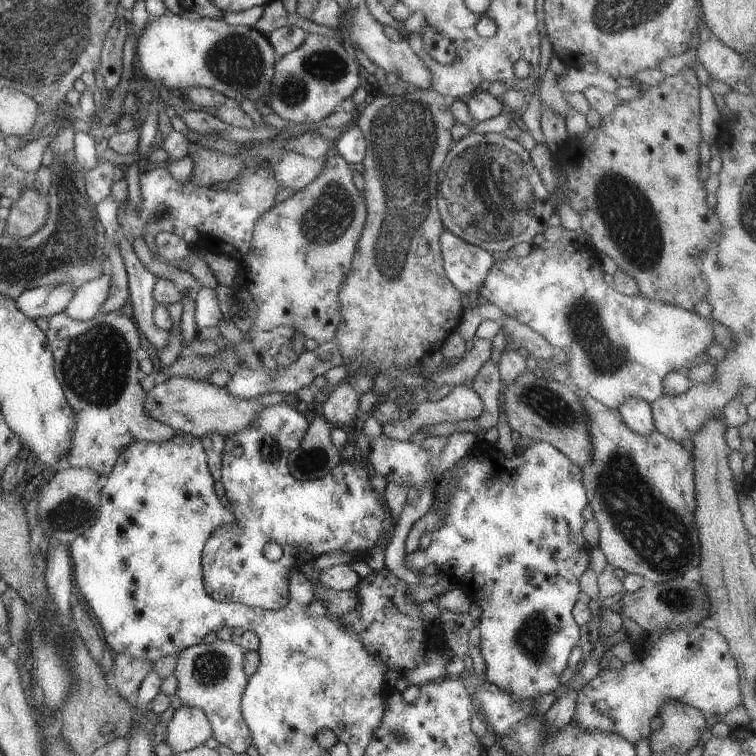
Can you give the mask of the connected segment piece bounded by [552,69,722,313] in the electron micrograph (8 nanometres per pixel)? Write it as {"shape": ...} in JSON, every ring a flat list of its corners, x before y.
{"shape":[[687,69,682,74,676,76,668,75,659,85,654,85,648,92,638,92,635,99,622,101,615,108,612,114,603,118,602,124,598,128,589,126,588,132,578,136,573,141,566,143,566,148,562,154,556,154,552,159,556,168,564,173,568,180,567,193,570,196,571,205,579,212,581,216,581,232,587,232,592,237,591,246,595,252,604,253,610,256,628,276,636,280,639,286,639,292,642,296,650,300,660,301,669,305,674,305,687,311,694,311,695,305,702,300,706,300,709,293,709,286,704,281,701,273,701,262,705,249,722,237,721,220,715,209,708,207,706,203,707,188,705,182,698,175,700,162,698,156,698,146,702,141,700,134,700,82,696,73,692,69]]}

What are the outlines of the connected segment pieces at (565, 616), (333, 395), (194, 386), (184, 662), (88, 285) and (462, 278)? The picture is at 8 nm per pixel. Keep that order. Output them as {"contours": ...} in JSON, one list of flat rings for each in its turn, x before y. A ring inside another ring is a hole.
{"contours":[[[478,441,472,450,461,458,451,469,442,474,442,478,435,482,434,502,439,502,439,506,446,508,441,515,444,517,444,526,432,532,433,539,430,546,425,549,418,549,406,555,406,568,415,573,421,573,430,563,436,564,441,570,447,571,449,576,460,577,465,582,466,594,475,602,482,613,480,623,481,643,480,652,484,657,487,666,488,682,499,686,501,689,512,693,516,699,536,700,542,694,548,694,553,690,558,691,560,675,569,666,569,656,572,649,578,645,580,640,580,627,574,620,572,611,574,605,579,601,580,594,579,578,589,567,590,552,586,548,586,540,582,536,582,527,586,523,582,518,582,510,589,504,586,489,583,483,583,472,581,466,574,464,565,454,562,454,555,446,546,441,530,441,530,446,524,450,518,450,520,456,506,458,502,451,494,445]],[[349,374,330,394,323,397,323,417,334,427,352,426,360,406,359,392,347,382]],[[170,377,162,384,147,392,144,408,154,420,171,426,176,432,190,433,202,438,204,434,218,432,224,438,243,431,264,408,256,399,241,399,231,395,226,387,219,387,206,381,197,381,182,377]],[[217,639,211,644,200,642,179,652,173,672,178,679,175,694,181,698,183,706,201,708,213,728,212,737,228,746,236,755,246,753,253,744,250,729,241,711,241,698,248,684,248,676,243,669,244,654,245,648,232,641]],[[105,271,80,285,68,306,63,310,67,317,87,321,100,311,108,298,111,272]],[[446,228,439,241,447,277,456,290,478,292,495,262,493,253,463,241]]]}

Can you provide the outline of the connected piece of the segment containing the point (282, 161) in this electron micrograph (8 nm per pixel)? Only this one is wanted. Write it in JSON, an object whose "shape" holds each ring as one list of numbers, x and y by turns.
{"shape":[[286,151,272,163,279,188,289,186,296,192,308,186,325,169,326,159,324,157,313,159]]}

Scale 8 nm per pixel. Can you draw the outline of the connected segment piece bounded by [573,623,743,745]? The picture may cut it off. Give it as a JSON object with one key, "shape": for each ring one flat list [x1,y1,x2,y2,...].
{"shape":[[708,623,666,630,651,644,651,647,646,646,645,643,639,645,638,658,634,662,623,664,623,668,620,670,601,671,577,693,574,722,584,729,619,734,627,738,633,745,652,734,650,722,660,714,663,704,668,701,683,702,685,705,701,710,706,716,714,714,724,716,738,705,742,705,743,702,737,662,731,655,724,635]]}

